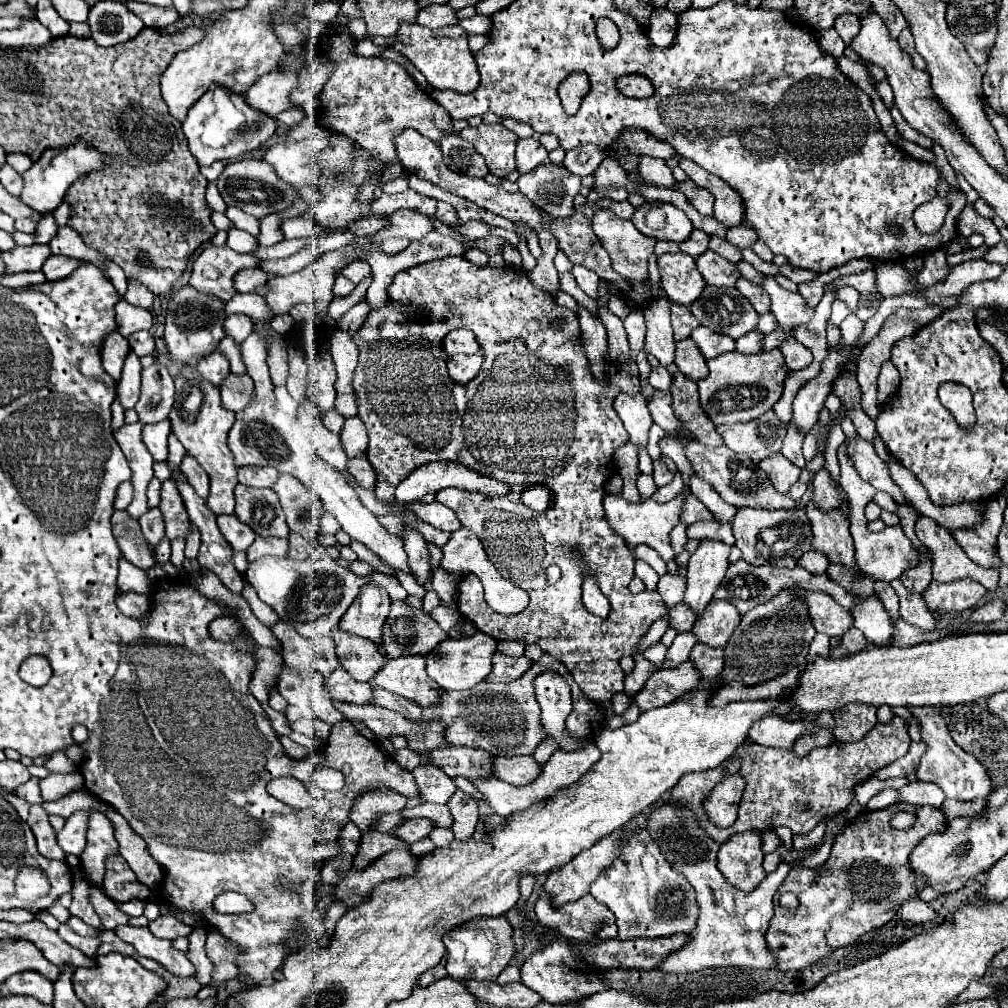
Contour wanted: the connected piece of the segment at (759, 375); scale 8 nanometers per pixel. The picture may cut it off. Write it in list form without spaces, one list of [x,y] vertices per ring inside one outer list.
[[[778,348],[760,354],[740,354],[740,352],[726,352],[714,360],[708,360],[708,378],[698,380],[700,392],[700,406],[708,414],[708,418],[718,424],[734,424],[734,422],[750,422],[760,414],[768,412],[784,390],[784,358]]]

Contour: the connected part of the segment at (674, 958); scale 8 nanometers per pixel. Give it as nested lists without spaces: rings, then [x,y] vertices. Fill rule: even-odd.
[[[666,802],[650,812],[646,830],[662,850],[664,858],[674,866],[674,870],[678,870],[694,886],[700,908],[696,930],[688,936],[688,942],[680,950],[668,954],[668,958],[662,958],[656,970],[672,972],[672,974],[688,974],[718,966],[772,968],[774,958],[766,950],[764,934],[774,914],[772,896],[776,894],[778,886],[786,880],[792,864],[782,862],[776,872],[768,874],[760,882],[760,886],[756,886],[750,894],[742,894],[742,890],[730,886],[726,878],[720,874],[716,866],[716,856],[720,846],[698,824],[696,814],[690,814],[688,810],[682,810],[682,806],[670,806],[670,802]]]

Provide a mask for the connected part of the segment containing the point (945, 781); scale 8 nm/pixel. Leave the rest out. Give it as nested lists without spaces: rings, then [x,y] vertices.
[[[924,706],[924,708],[910,708],[910,712],[920,720],[922,724],[922,740],[928,744],[926,754],[920,760],[920,766],[916,768],[916,778],[922,782],[934,782],[938,788],[944,790],[946,798],[956,800],[976,800],[986,798],[992,792],[992,780],[988,776],[988,770],[980,760],[964,752],[960,746],[954,744],[954,740],[948,734],[946,722],[940,716],[940,708]]]

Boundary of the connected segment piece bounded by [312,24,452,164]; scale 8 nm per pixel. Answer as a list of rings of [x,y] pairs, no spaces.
[[[328,24],[324,34],[320,38],[316,38],[316,44],[312,46],[312,50],[316,54],[324,56],[330,66],[330,78],[318,96],[318,124],[322,128],[348,136],[360,148],[368,150],[372,156],[376,156],[378,160],[382,160],[386,164],[390,164],[396,158],[394,138],[406,128],[414,128],[422,136],[426,136],[434,142],[438,142],[440,138],[444,138],[446,134],[452,132],[452,118],[446,114],[446,110],[442,106],[438,106],[438,102],[434,102],[434,98],[430,98],[430,94],[426,90],[422,90],[416,84],[416,80],[400,64],[396,64],[388,58],[382,58],[382,56],[364,58],[364,56],[356,54],[354,36],[344,26]]]

